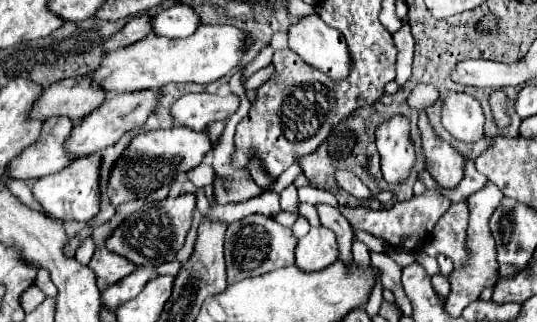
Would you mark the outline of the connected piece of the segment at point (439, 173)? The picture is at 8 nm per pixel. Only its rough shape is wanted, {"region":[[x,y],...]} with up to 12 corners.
{"region":[[419,115],[425,167],[451,187],[463,179],[465,155]]}

